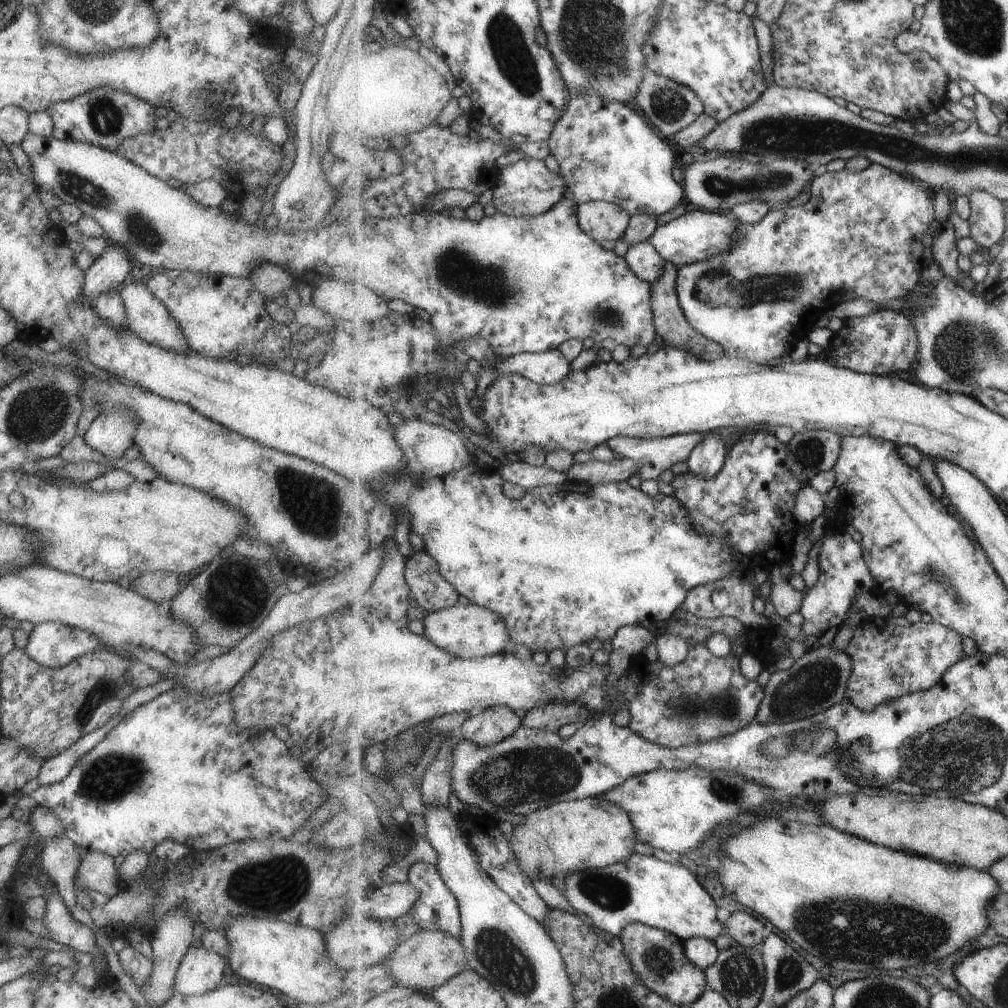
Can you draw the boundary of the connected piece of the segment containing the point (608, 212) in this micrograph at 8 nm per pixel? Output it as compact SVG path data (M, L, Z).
M589 201L578 207L581 228L597 242L621 239L631 219L632 215L621 205L607 201Z

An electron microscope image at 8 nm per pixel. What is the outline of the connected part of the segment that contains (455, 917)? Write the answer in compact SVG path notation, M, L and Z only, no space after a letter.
M415 861L409 867L408 880L422 894L421 898L409 912L417 921L417 924L420 925L421 930L444 932L460 940L463 932L460 902L453 894L453 891L446 885L438 866L428 864L427 862Z

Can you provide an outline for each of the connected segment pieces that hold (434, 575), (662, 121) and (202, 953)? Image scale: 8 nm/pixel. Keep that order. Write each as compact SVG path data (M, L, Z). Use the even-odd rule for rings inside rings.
M426 550L414 552L406 559L406 579L412 598L427 613L457 605L462 594L440 571L440 564Z
M647 72L633 104L642 110L661 134L670 139L706 112L704 102L692 88L654 72Z
M189 945L179 961L172 991L174 993L181 993L182 995L200 995L213 990L223 976L225 963L227 963L227 960L224 956L208 951L206 948L203 948L203 945L199 945L198 947Z

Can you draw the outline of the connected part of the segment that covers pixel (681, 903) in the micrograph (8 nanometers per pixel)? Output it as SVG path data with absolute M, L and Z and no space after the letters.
M633 853L626 861L619 861L603 868L571 873L565 878L564 894L573 909L591 917L601 931L607 931L618 937L631 923L643 923L672 932L684 941L693 937L705 937L713 941L719 934L725 933L718 919L717 902L699 884L697 876L680 863L665 862L653 855Z

